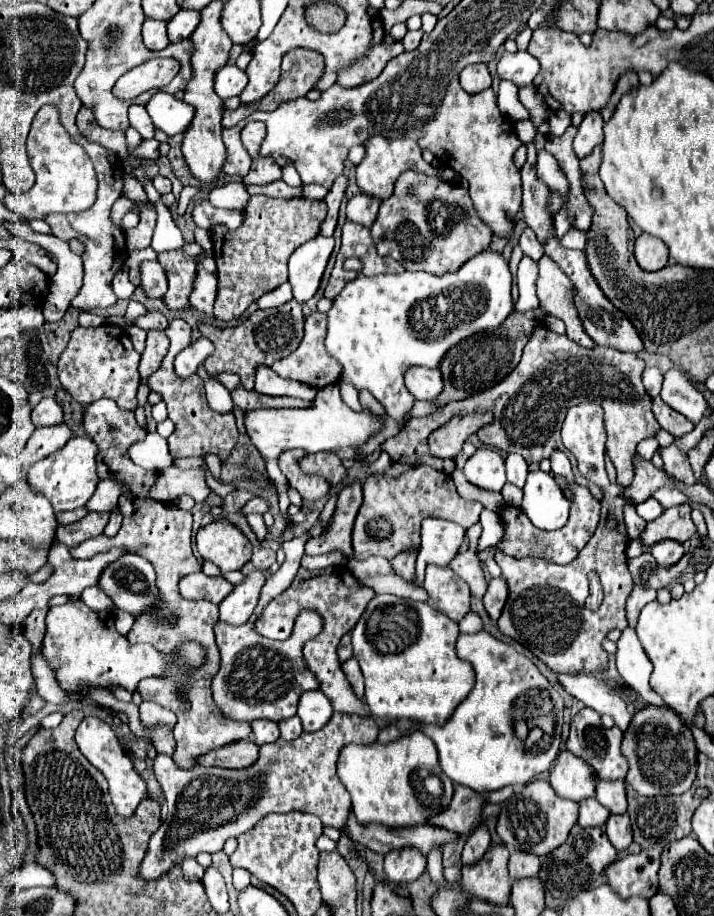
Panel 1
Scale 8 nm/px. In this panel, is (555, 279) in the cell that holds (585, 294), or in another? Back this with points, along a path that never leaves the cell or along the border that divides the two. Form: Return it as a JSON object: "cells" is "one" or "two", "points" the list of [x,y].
{"cells":"two","points":[[545,254],[550,256],[551,260],[555,261],[555,264],[559,265],[559,268],[570,278],[571,284],[574,284],[574,305],[582,322]]}

